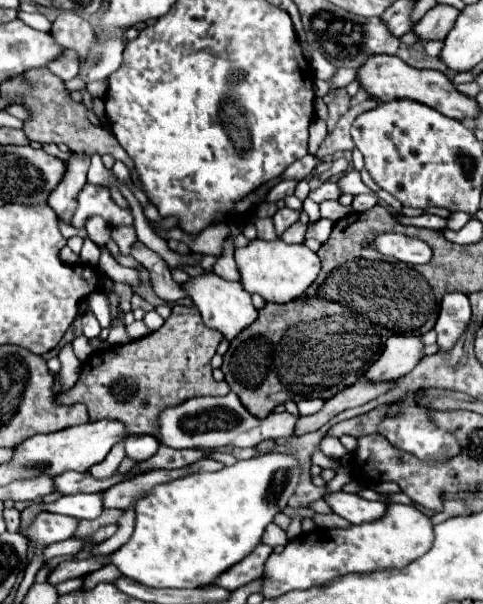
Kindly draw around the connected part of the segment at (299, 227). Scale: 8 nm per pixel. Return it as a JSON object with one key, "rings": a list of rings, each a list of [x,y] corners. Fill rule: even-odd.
{"rings":[[[295,222],[291,228],[285,230],[285,234],[281,236],[281,240],[287,242],[287,244],[303,244],[305,232],[307,232],[307,226],[301,224],[301,222]]]}

